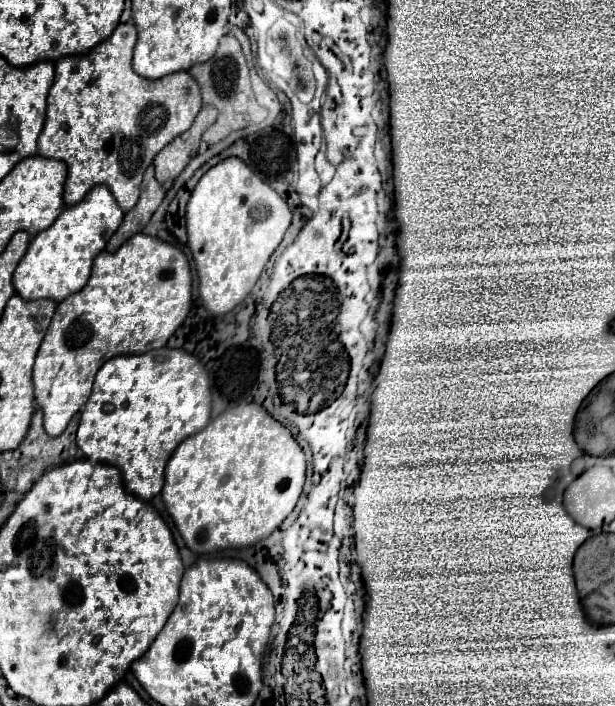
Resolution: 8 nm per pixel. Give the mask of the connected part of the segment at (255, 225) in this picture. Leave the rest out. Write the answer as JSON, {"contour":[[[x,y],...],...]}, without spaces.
{"contour":[[[240,158],[218,162],[198,180],[186,206],[186,232],[198,272],[198,294],[212,316],[228,314],[250,294],[290,222],[288,204]]]}

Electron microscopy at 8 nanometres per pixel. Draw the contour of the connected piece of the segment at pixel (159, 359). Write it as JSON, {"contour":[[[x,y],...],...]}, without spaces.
{"contour":[[[176,348],[150,350],[146,354],[124,354],[110,358],[96,374],[92,396],[82,408],[76,444],[86,458],[114,464],[122,472],[124,488],[142,498],[152,500],[164,486],[164,466],[172,452],[188,436],[200,432],[210,422],[210,380],[206,368],[188,352]]]}

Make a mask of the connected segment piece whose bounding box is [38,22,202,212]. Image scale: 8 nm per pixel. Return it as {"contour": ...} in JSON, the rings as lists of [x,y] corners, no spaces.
{"contour":[[[132,22],[120,24],[110,38],[100,42],[86,56],[64,56],[54,68],[54,84],[48,94],[46,124],[38,140],[38,154],[44,158],[60,160],[68,166],[68,180],[64,186],[64,204],[72,206],[94,186],[104,184],[114,194],[122,212],[134,208],[140,196],[140,182],[154,156],[170,144],[176,136],[184,134],[202,108],[198,84],[188,72],[176,72],[162,80],[146,80],[132,70],[132,48],[136,44],[136,26]]]}

